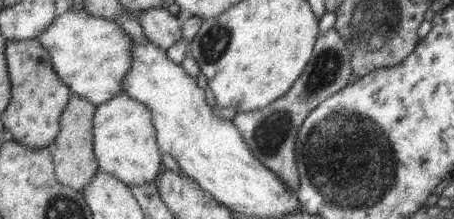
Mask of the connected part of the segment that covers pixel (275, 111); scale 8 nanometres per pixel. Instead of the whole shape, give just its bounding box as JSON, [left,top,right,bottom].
[232,28,354,195]

